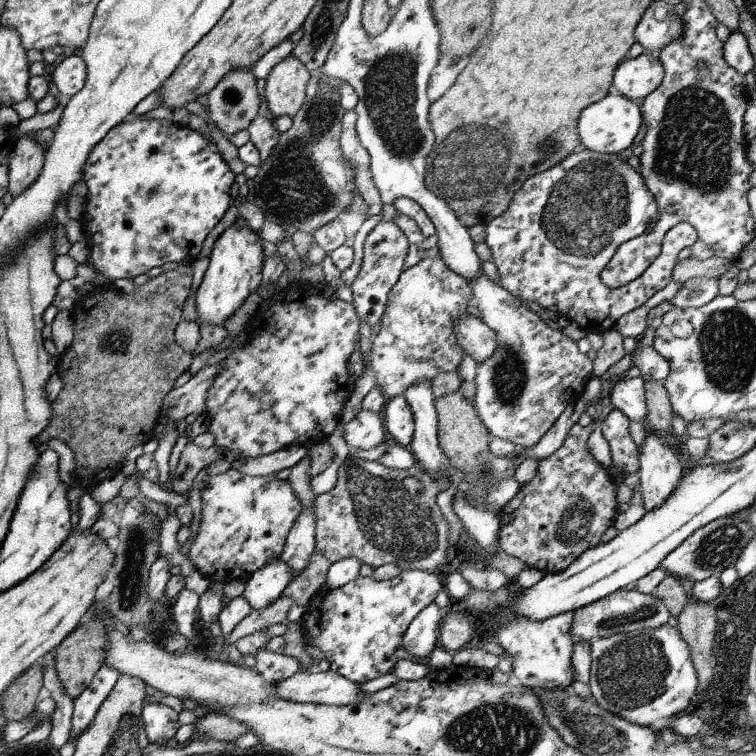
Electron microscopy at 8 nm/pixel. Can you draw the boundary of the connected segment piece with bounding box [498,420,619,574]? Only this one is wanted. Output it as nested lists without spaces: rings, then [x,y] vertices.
[[[595,420],[585,427],[576,422],[562,446],[538,462],[534,478],[522,485],[512,501],[498,512],[500,547],[527,567],[544,574],[563,572],[580,554],[598,546],[602,534],[615,526],[618,486],[587,447],[595,429]]]

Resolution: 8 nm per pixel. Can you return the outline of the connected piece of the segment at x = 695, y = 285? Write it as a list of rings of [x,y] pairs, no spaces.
[[[692,278],[684,282],[678,294],[670,300],[675,308],[702,307],[719,295],[719,282],[714,278]]]

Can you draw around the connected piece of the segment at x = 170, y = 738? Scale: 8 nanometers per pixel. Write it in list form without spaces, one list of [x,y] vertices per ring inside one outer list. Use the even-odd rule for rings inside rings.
[[[148,703],[142,712],[149,742],[175,744],[175,735],[180,727],[179,714],[161,703]]]

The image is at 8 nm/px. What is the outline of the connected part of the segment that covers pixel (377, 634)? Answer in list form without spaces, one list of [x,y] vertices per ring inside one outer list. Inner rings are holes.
[[[410,570],[402,571],[400,576],[391,580],[376,580],[374,576],[358,576],[345,586],[336,589],[325,589],[309,601],[307,612],[303,618],[302,626],[304,636],[310,638],[310,645],[316,646],[326,656],[325,660],[330,663],[330,669],[338,672],[344,678],[353,682],[365,683],[382,677],[394,668],[400,655],[397,656],[396,648],[402,654],[402,642],[408,626],[414,618],[435,602],[438,593],[443,590],[440,578],[434,571]]]

